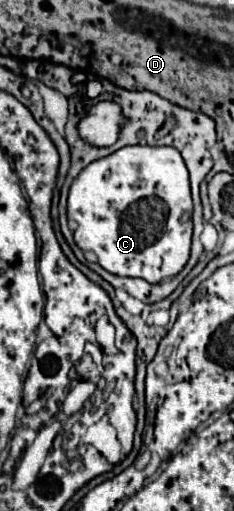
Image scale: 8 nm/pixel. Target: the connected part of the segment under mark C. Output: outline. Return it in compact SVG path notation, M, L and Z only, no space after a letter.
M125 146L103 160L91 162L71 184L67 214L69 220L77 224L77 246L95 252L99 264L111 274L143 278L149 284L159 284L165 278L177 276L189 260L193 232L189 172L181 154L171 146Z

